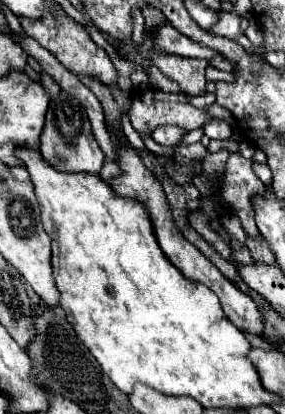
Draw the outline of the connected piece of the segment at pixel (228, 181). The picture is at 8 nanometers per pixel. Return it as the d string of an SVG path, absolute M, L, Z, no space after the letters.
M231 153L225 165L225 173L219 179L219 195L233 209L233 213L237 213L245 233L255 241L261 241L261 235L255 225L255 211L251 199L263 193L265 185L253 173L251 161L247 161L239 153Z

